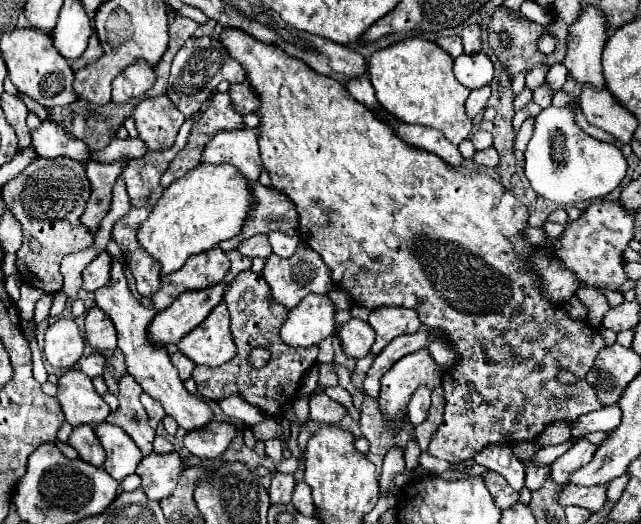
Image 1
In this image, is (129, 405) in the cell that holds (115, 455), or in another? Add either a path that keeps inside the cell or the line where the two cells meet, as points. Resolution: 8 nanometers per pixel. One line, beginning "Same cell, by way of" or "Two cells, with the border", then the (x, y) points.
Two cells, with the border (106, 422), (121, 427), (134, 440), (134, 443), (136, 443), (136, 445), (140, 448), (140, 451), (142, 451), (142, 453), (145, 456)

